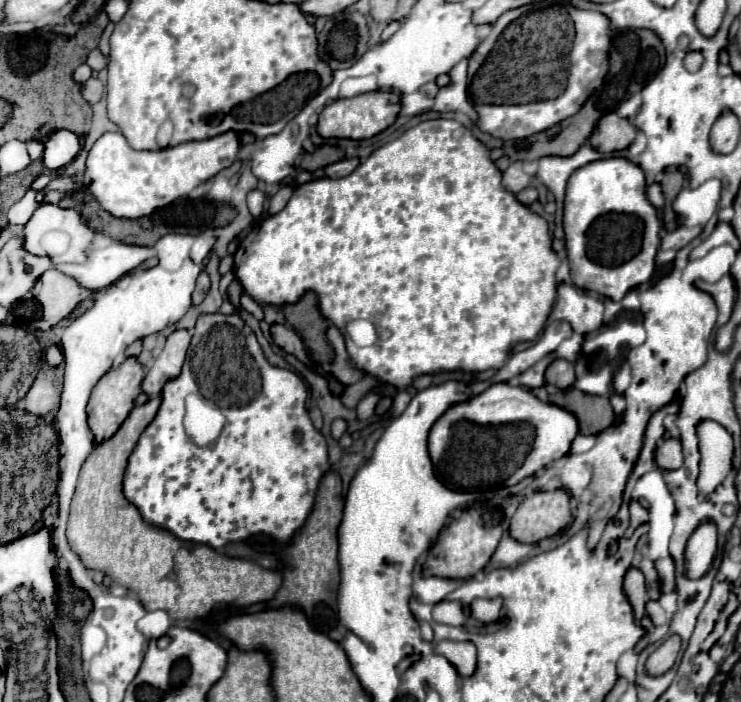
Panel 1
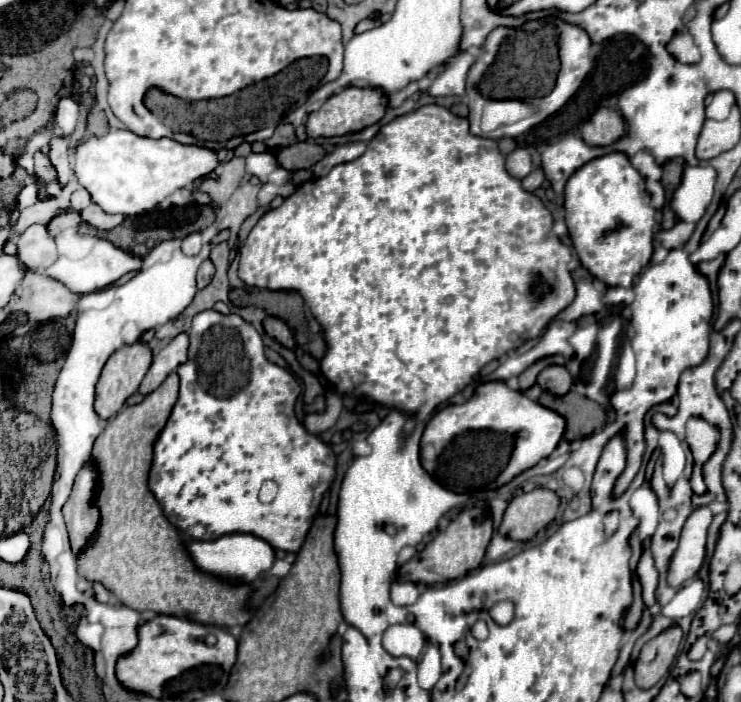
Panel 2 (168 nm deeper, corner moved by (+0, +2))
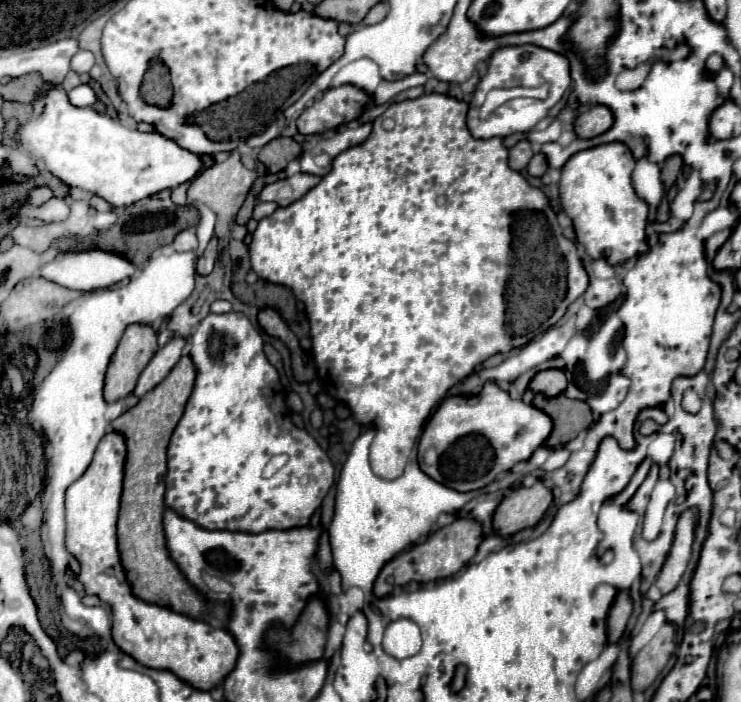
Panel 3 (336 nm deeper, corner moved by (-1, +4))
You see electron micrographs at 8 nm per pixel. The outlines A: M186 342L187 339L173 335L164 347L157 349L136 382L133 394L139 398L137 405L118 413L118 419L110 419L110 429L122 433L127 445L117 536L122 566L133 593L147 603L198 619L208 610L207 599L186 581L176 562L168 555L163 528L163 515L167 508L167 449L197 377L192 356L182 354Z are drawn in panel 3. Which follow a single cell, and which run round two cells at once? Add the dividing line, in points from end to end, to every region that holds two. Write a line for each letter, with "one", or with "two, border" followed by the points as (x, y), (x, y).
A: two, border (183, 355), (154, 388), (148, 390), (139, 398)

